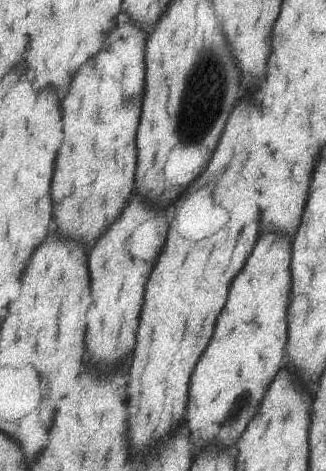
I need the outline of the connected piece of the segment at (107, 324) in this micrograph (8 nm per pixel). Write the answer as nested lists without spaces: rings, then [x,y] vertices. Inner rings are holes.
[[[134,196],[132,204],[124,210],[124,216],[120,216],[120,220],[100,238],[100,244],[90,250],[94,304],[88,312],[88,350],[94,364],[106,368],[114,366],[134,350],[146,284],[160,258],[160,250],[166,244],[168,230],[166,212],[146,198]]]

